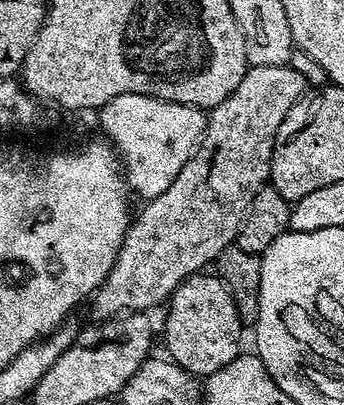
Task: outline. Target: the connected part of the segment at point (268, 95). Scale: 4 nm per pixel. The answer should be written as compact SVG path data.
M291 64L287 65L255 65L246 69L243 79L239 83L239 87L235 87L235 91L231 91L231 95L227 95L227 99L223 99L223 103L219 103L208 114L205 122L205 134L201 140L201 146L197 148L197 154L192 157L183 167L183 171L179 171L179 175L175 179L175 183L171 183L171 187L167 187L167 191L163 191L163 195L159 195L155 199L151 199L142 204L141 214L132 218L129 230L121 246L119 247L119 255L113 264L113 270L107 275L107 279L99 286L96 293L91 298L93 304L94 322L100 323L110 320L122 311L153 311L156 305L164 306L172 297L173 293L179 286L192 277L204 270L206 267L212 266L216 262L217 257L237 240L237 232L243 223L243 215L247 211L247 207L251 203L251 199L255 199L255 195L260 189L266 188L269 181L269 168L271 167L271 159L273 158L273 148L275 147L275 139L279 131L279 123L283 123L283 119L287 119L287 115L291 111L291 107L295 107L295 103L306 96L307 84L303 75L299 71L293 69Z

